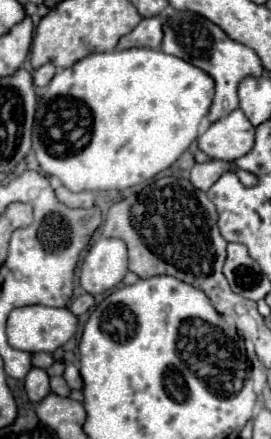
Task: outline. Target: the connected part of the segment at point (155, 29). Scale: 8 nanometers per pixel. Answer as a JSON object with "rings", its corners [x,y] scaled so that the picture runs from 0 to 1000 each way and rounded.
{"rings":[[[583,36],[568,41],[531,41],[517,46],[517,55],[472,73],[472,82],[450,82],[435,96],[435,114],[458,109],[494,109],[494,105],[524,105],[524,109],[583,109],[598,100],[598,46]]]}

